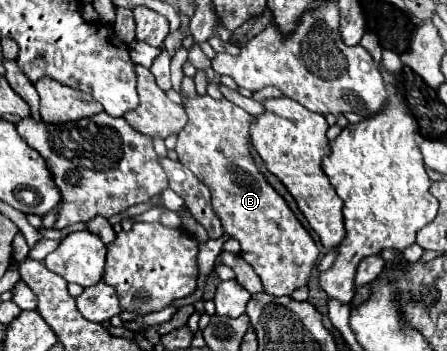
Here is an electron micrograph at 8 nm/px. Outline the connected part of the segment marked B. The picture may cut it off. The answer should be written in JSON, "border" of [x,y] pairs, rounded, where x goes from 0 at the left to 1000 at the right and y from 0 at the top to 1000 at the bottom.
{"border":[[[405,131],[383,165],[383,239],[387,256],[405,268],[423,330],[418,359],[396,387],[391,433],[400,462],[409,462],[472,541],[472,587],[494,627],[503,667],[535,684],[539,735],[566,758],[588,803],[588,826],[611,843],[647,843],[660,821],[687,815],[691,781],[714,746],[714,712],[696,667],[678,650],[633,558],[620,553],[566,456],[557,365],[570,336],[503,279],[481,285],[468,268],[436,268],[432,279],[409,274],[405,188],[414,177],[418,142]]]}

